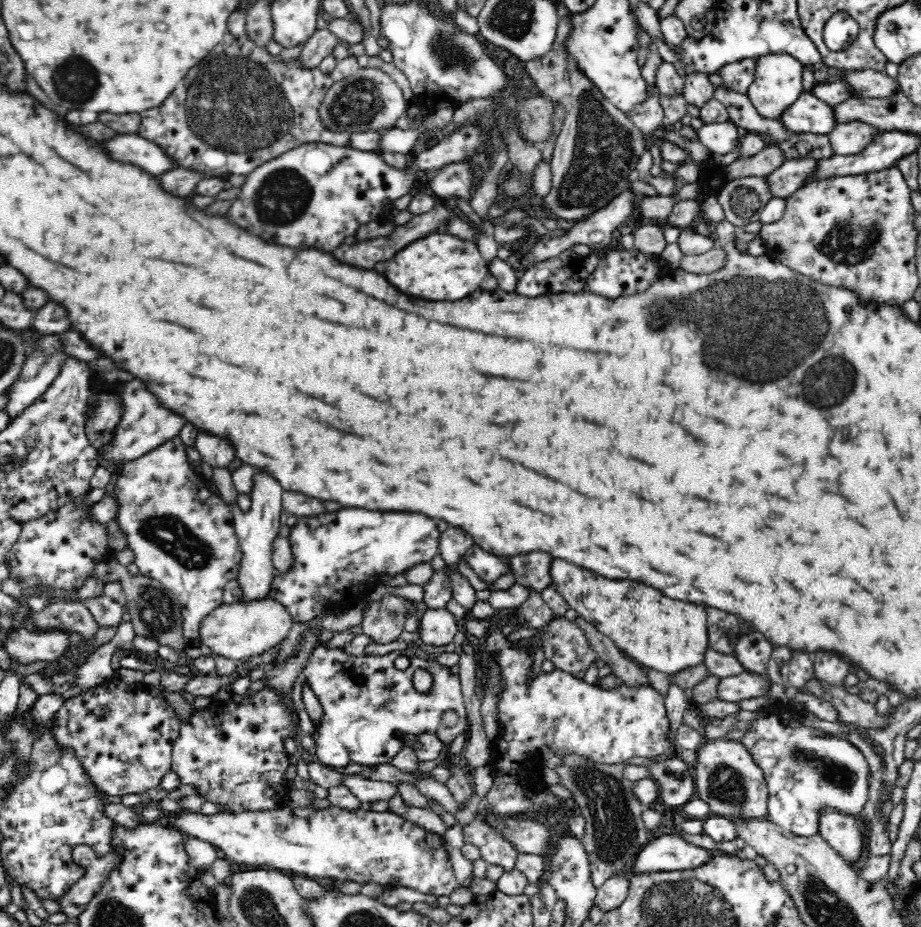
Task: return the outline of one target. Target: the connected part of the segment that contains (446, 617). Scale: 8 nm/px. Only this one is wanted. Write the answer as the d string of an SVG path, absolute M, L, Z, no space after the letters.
M446 607L436 608L423 608L419 617L419 638L420 642L430 644L430 646L446 646L454 642L454 636L460 629L456 623L457 619L446 609Z

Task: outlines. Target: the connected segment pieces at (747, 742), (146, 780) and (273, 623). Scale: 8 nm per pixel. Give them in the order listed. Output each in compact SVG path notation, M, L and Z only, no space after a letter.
M776 706L767 708L768 718L760 718L750 723L750 730L740 742L756 760L764 773L769 796L767 812L772 822L787 832L800 837L815 836L820 833L820 811L822 807L832 807L841 814L855 816L861 814L868 802L868 775L870 768L862 752L845 739L826 734L818 728L804 726L797 711L780 712Z
M118 677L86 689L80 696L65 701L53 717L50 728L61 748L72 748L84 771L96 788L110 796L141 794L156 788L167 772L171 771L174 742L179 735L180 721L175 711L160 697L151 696L142 690L144 684L124 684Z
M270 597L254 602L243 600L236 604L222 603L202 619L199 640L210 648L212 655L241 662L250 656L269 652L276 644L280 644L286 638L292 624L294 621L286 608Z

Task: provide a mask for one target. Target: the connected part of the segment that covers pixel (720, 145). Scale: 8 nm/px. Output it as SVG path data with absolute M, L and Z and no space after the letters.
M732 121L704 123L697 131L698 139L712 154L728 154L739 142L738 126Z

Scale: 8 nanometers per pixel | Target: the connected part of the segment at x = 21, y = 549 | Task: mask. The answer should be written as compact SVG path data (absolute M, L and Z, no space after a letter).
M86 494L68 504L64 504L64 506L60 506L58 510L46 512L42 518L36 521L28 521L22 524L22 532L20 532L18 540L10 548L9 554L6 556L6 562L10 567L9 576L24 581L22 590L27 587L44 585L77 592L88 577L95 576L95 564L112 556L108 538L106 537L106 522L96 522L89 519L87 510L91 505L83 504L85 496Z

